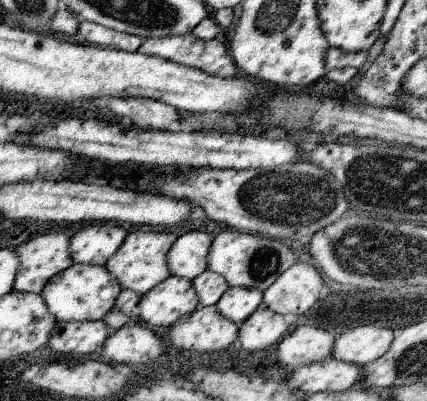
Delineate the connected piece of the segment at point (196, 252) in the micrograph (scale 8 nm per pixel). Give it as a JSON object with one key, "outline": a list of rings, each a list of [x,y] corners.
{"outline":[[[191,231],[177,237],[167,251],[167,271],[171,277],[183,277],[193,281],[207,269],[207,253],[211,249],[213,235],[207,231]]]}

